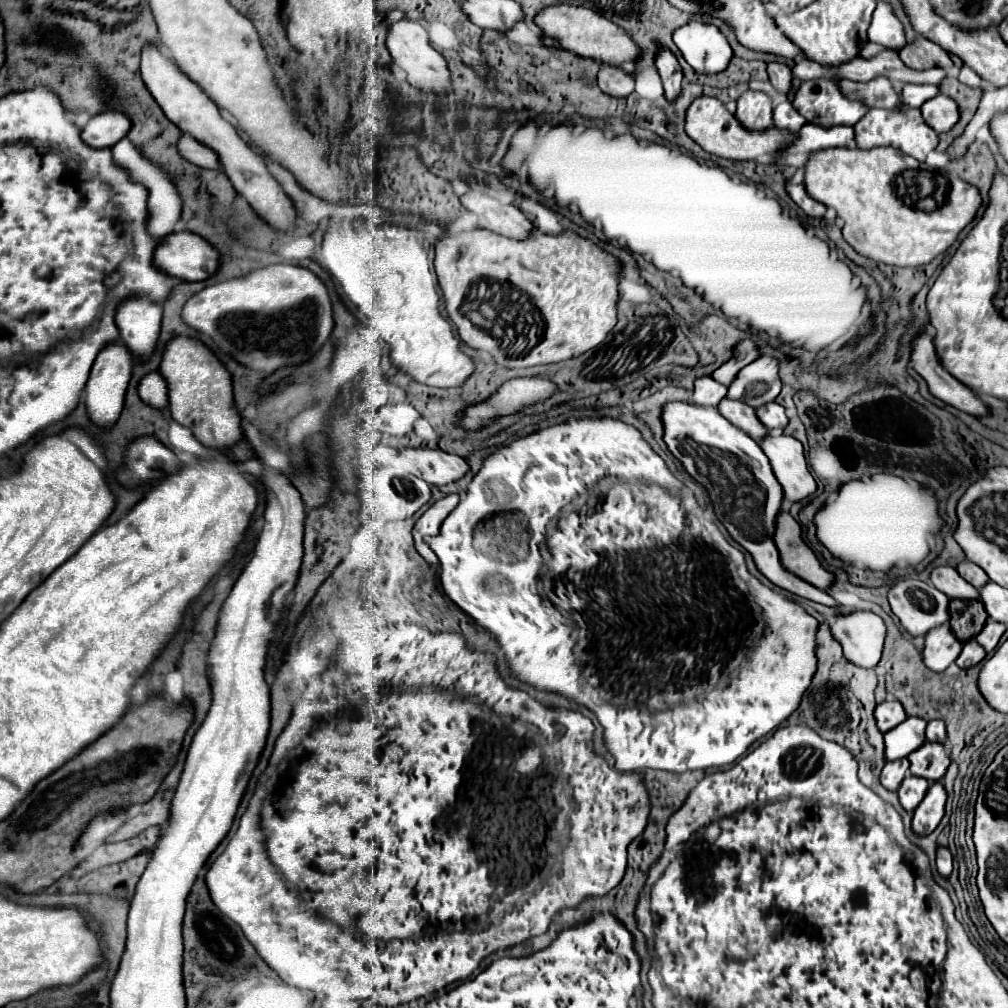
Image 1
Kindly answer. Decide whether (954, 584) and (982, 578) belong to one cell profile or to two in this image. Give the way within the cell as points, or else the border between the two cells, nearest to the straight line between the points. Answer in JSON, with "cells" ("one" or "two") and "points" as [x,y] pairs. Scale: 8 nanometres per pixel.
{"cells":"two","points":[[956,568],[956,571],[958,571],[958,573],[966,581],[968,581],[968,583],[971,583],[977,590],[979,590]]}

